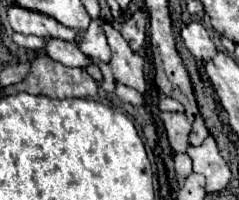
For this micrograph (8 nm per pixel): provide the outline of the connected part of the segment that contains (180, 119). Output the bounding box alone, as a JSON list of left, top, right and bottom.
[162,113,190,153]

